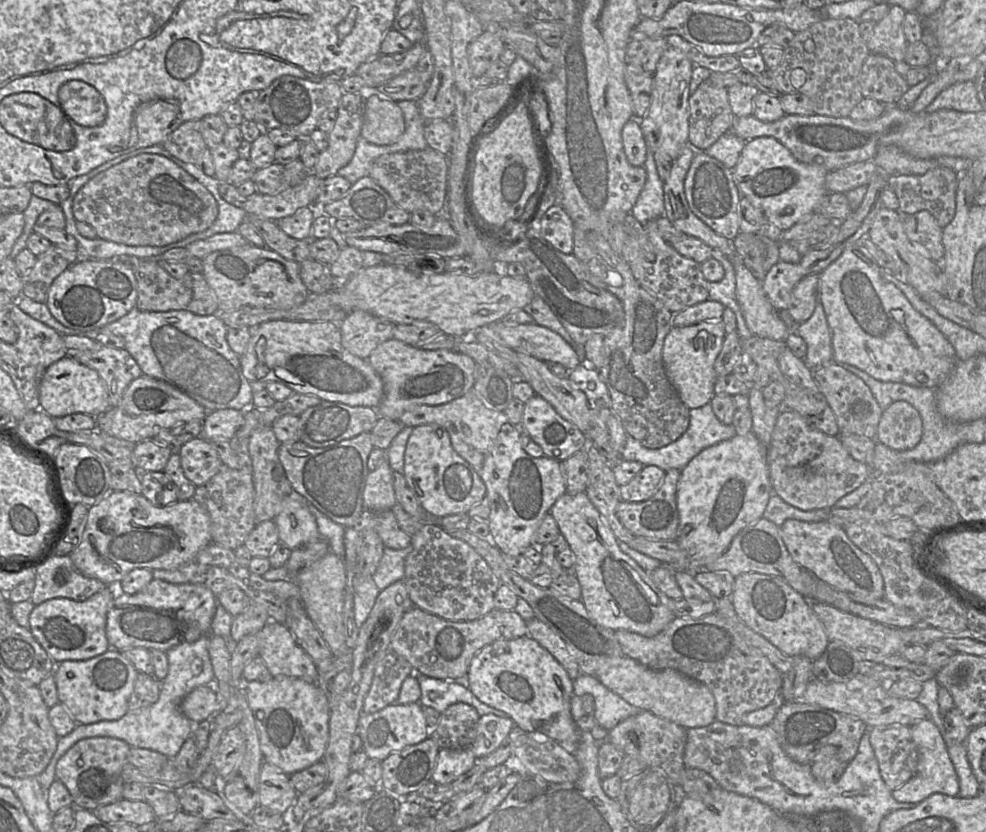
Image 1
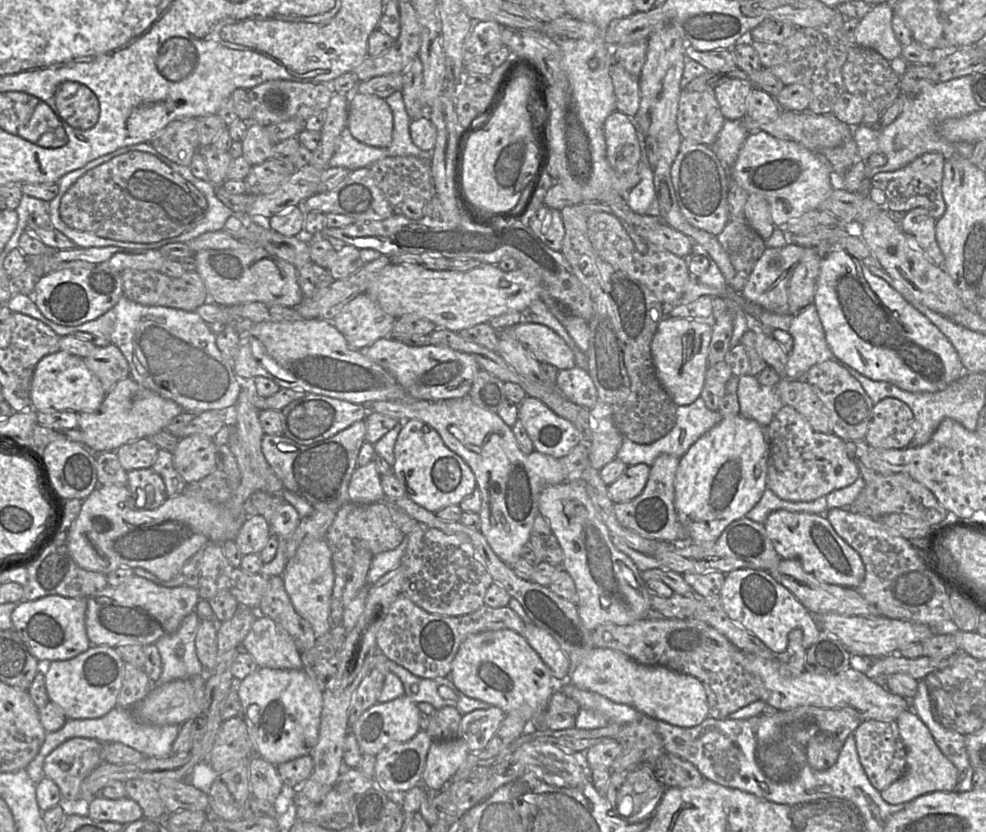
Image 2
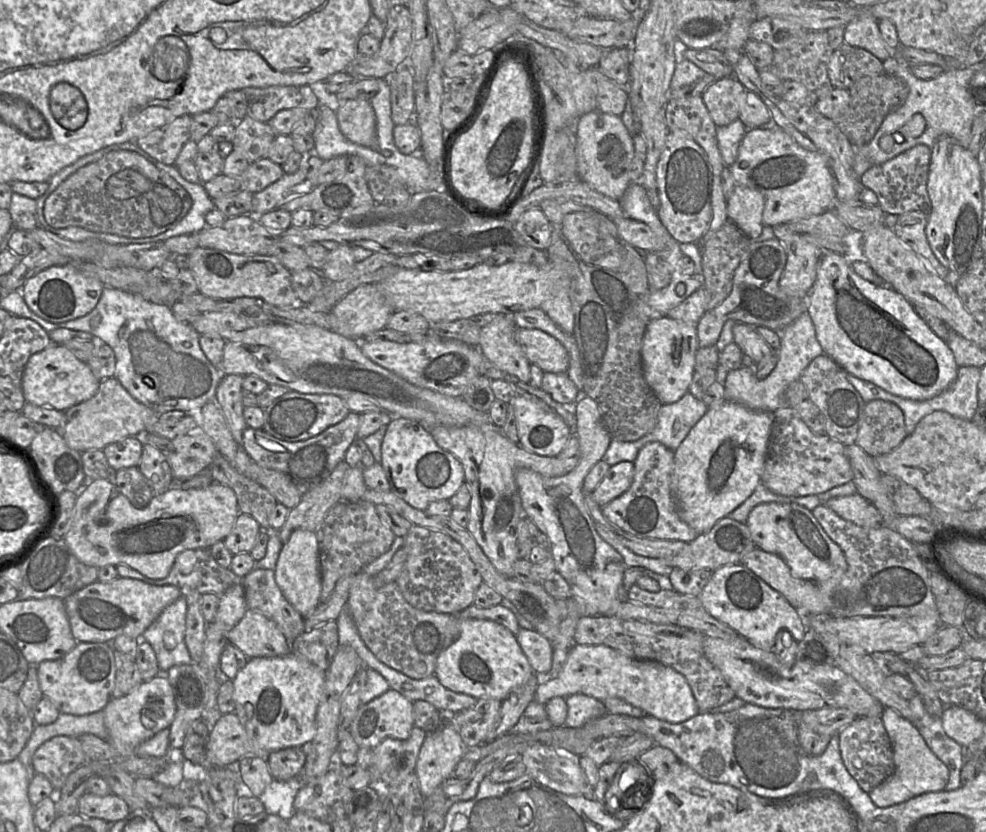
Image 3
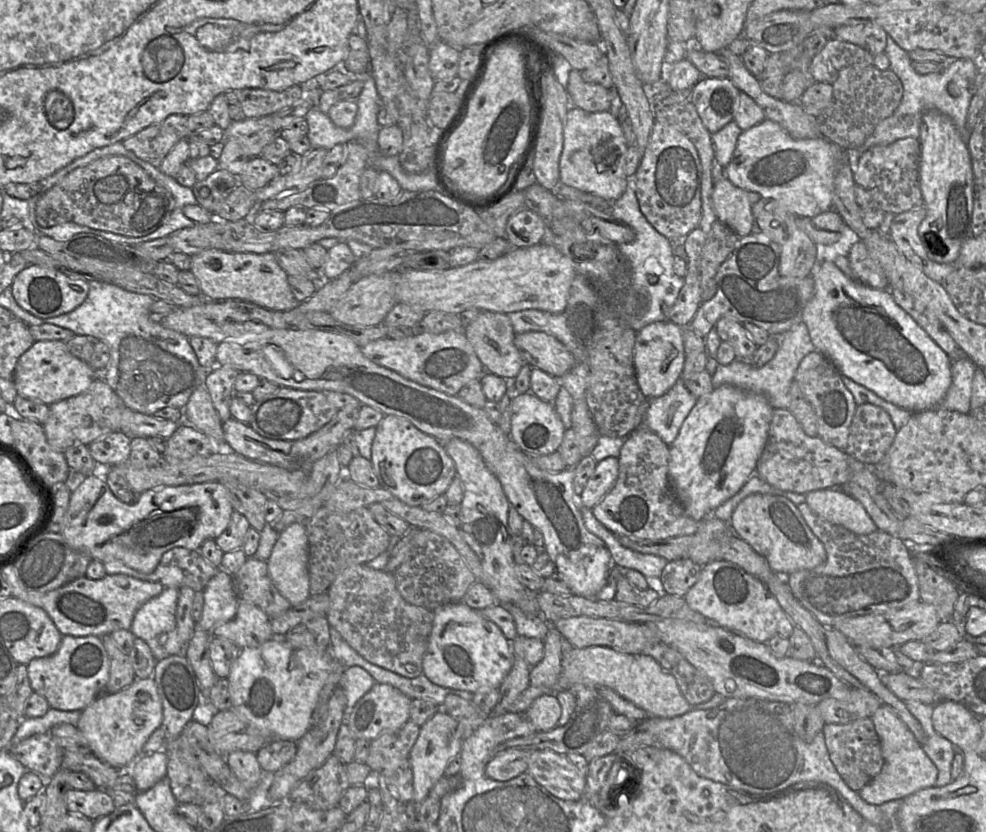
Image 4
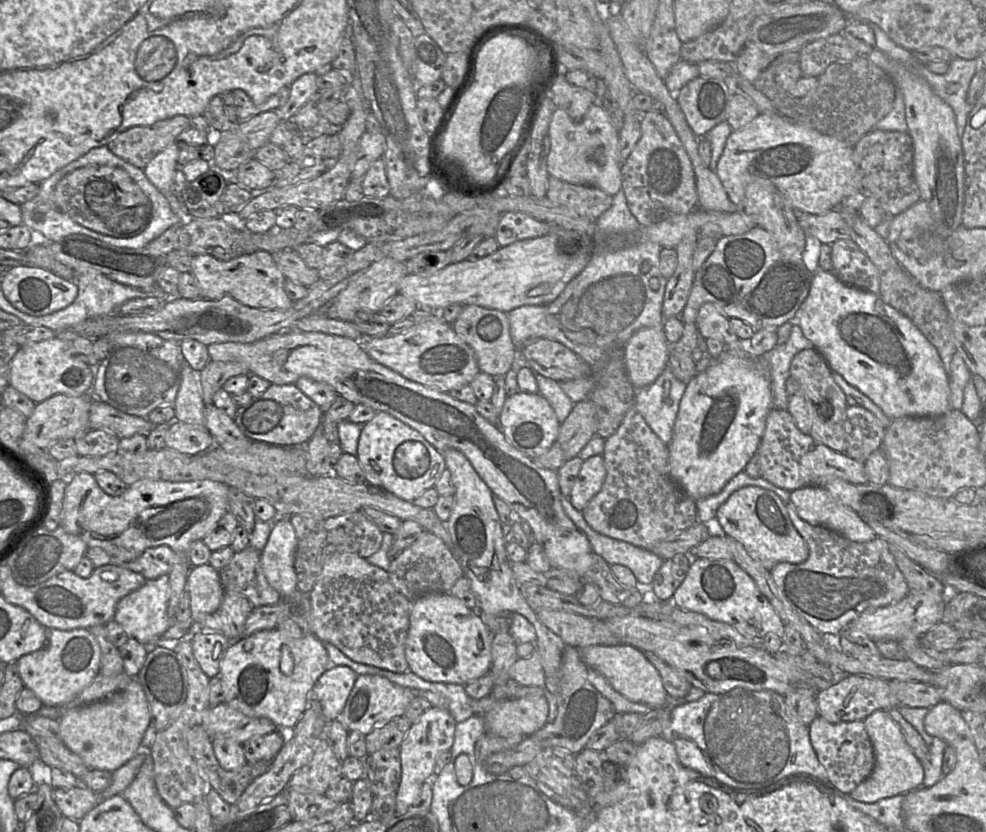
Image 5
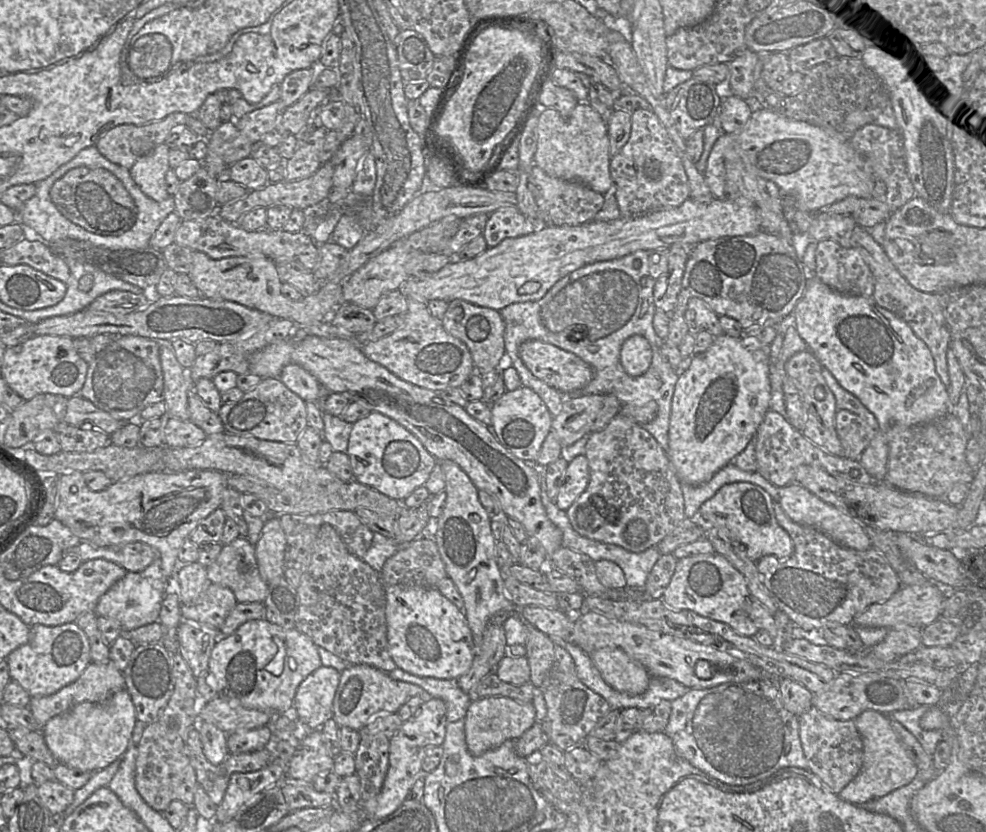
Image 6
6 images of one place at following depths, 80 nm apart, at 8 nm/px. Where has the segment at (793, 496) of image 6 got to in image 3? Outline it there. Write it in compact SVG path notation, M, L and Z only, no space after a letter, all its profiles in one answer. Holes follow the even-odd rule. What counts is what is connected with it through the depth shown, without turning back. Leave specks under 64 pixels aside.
M857 493L831 498L825 505L841 518L857 526L867 528L882 526L882 518L876 507Z

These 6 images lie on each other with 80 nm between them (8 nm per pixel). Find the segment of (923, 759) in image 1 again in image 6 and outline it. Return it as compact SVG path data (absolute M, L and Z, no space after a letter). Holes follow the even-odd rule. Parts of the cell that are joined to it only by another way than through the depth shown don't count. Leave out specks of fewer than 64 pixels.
M866 710L854 719L854 724L863 742L863 764L859 774L839 793L843 800L862 804L906 786L916 777L917 766L894 732L887 715Z

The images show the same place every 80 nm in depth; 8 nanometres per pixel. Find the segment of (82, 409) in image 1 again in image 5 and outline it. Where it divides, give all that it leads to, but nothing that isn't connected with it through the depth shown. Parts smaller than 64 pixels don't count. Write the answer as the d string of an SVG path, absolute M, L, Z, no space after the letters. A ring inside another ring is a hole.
M70 336L23 344L10 362L9 385L36 404L55 395L87 395L92 383L93 368L73 354Z

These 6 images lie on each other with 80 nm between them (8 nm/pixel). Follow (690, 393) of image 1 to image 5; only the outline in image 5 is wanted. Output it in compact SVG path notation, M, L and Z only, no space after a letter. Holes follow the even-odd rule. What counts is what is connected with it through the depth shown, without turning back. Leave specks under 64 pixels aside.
M642 328L626 342L623 355L635 388L652 384L667 367L669 344L662 328Z

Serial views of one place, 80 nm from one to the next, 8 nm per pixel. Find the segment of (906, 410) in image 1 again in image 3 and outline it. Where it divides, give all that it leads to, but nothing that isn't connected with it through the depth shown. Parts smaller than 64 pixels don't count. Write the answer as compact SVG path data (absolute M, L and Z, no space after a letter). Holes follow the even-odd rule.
M882 400L866 403L855 444L870 457L890 453L907 436L904 415L897 405Z

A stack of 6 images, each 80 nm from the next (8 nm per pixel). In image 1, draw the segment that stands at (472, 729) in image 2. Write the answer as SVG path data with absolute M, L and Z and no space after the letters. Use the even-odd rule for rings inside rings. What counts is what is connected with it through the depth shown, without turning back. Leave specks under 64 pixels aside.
M485 714L480 716L471 750L476 758L494 752L506 739L515 723L508 716Z

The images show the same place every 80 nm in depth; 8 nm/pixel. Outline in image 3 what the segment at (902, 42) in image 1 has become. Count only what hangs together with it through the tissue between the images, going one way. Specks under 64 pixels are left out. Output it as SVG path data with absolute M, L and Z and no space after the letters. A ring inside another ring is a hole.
M860 16L848 23L844 27L844 43L863 48L881 61L894 56L894 49L883 39L878 22L872 16Z

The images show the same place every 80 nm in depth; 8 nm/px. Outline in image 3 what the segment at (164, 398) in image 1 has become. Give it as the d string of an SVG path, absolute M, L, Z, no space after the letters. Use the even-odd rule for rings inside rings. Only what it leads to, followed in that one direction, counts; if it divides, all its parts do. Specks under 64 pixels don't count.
M114 377L101 380L95 395L64 412L63 425L58 430L73 450L103 450L107 445L127 437L142 437L159 420L159 413L135 400Z

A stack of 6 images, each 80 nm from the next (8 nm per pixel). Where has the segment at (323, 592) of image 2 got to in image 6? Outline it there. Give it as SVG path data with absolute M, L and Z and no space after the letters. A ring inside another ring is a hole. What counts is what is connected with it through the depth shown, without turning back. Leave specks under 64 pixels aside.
M270 517L264 523L254 548L260 575L267 583L283 577L287 540L279 518Z

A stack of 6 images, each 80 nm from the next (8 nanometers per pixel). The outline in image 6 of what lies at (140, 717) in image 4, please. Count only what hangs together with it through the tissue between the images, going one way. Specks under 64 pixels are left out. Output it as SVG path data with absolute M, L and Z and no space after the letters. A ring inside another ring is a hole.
M118 692L105 702L84 702L47 721L41 733L54 757L69 768L96 772L119 759L129 748L137 722L129 692Z

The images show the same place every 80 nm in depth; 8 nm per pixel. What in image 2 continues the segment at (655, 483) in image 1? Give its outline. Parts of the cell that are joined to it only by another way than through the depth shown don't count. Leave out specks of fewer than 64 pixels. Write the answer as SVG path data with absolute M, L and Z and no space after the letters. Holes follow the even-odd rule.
M646 464L630 465L626 471L608 486L608 495L614 503L629 502L636 498L647 483L650 466Z

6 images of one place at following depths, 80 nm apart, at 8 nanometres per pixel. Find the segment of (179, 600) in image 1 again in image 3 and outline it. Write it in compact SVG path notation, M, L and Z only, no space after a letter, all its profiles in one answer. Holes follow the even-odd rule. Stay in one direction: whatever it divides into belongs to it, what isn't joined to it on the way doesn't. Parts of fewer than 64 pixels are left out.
M119 576L108 582L96 581L77 590L64 599L64 604L77 642L111 643L120 635L141 639L143 632L160 613L181 595L176 586L147 584Z

